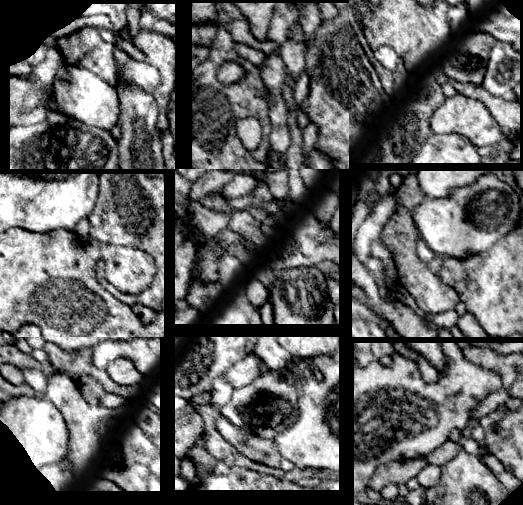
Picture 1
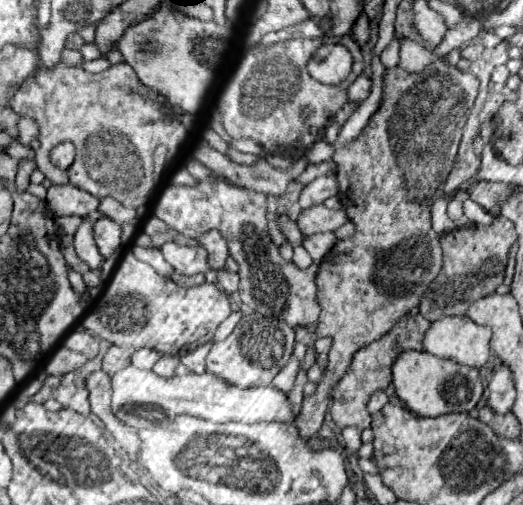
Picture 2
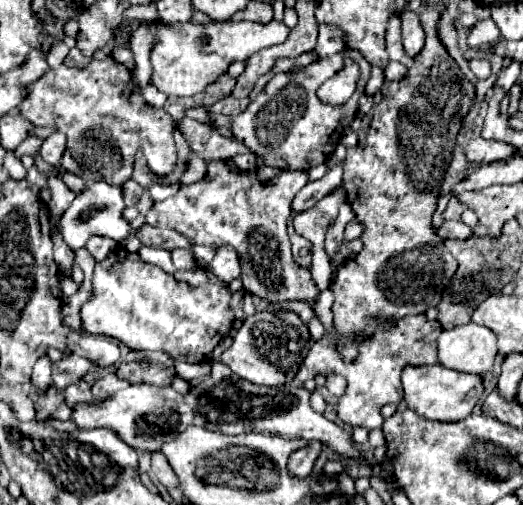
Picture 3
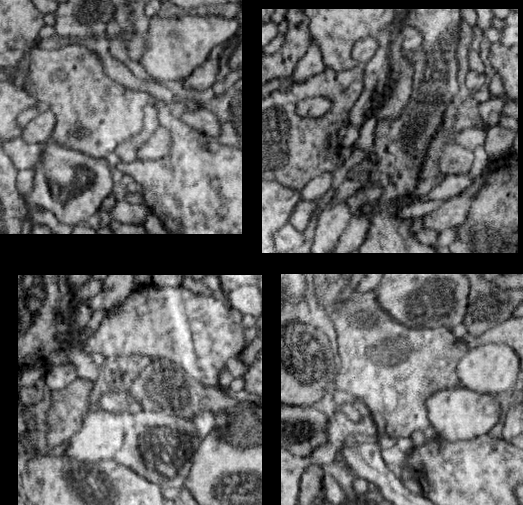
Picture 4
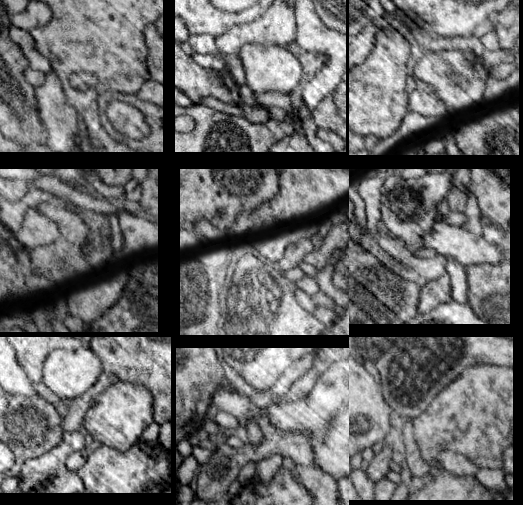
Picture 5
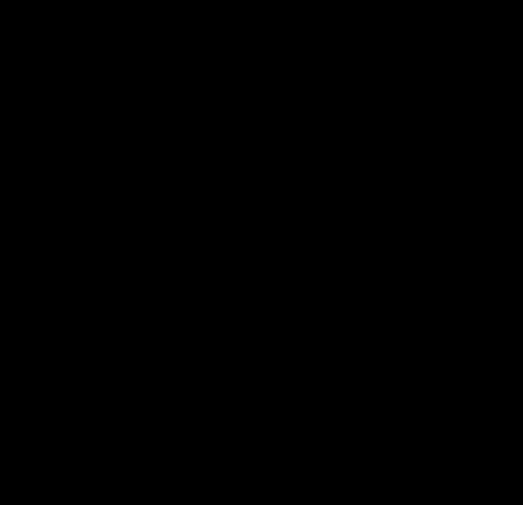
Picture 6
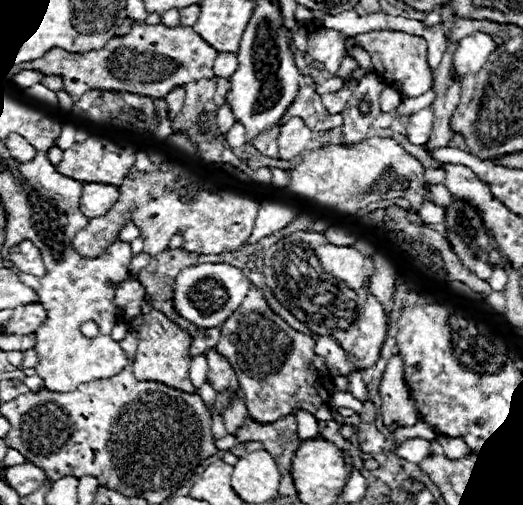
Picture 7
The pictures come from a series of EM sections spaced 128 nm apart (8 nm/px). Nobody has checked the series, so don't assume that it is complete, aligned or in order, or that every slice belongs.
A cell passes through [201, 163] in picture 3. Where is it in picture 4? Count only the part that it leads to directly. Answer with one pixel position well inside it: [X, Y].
[158, 146]

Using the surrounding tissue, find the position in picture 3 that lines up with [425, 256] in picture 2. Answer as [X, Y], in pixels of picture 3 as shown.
[433, 261]

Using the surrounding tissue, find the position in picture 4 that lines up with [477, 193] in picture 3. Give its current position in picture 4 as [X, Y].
[471, 202]

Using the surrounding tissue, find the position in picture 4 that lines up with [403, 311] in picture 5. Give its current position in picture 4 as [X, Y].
[147, 405]

